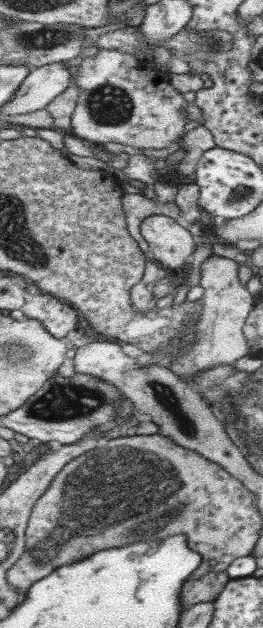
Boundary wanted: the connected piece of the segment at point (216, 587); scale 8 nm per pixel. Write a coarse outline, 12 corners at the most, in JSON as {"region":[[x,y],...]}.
{"region":[[208,573],[182,587],[182,608],[214,602],[230,579]]}

